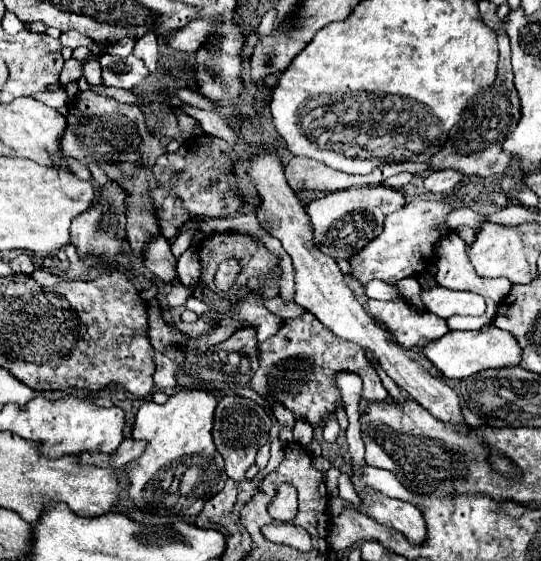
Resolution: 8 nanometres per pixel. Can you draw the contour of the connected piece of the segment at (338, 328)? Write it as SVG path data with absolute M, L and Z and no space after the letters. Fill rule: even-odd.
M263 153L255 161L249 163L249 175L255 181L255 187L261 195L261 207L257 209L257 219L261 227L275 239L281 241L283 249L289 253L293 259L295 267L295 301L303 305L307 311L311 311L327 329L331 329L337 337L353 341L361 345L363 349L369 349L375 353L375 359L379 365L385 369L385 373L401 387L405 389L421 407L429 409L433 417L437 417L443 423L449 425L461 425L463 413L461 413L461 403L457 393L445 385L439 377L429 375L423 371L415 361L411 361L405 355L405 349L399 347L393 339L391 333L383 327L379 327L359 305L359 301L353 297L351 289L345 283L343 273L339 271L337 263L333 257L327 257L325 253L319 251L319 247L313 241L313 229L307 219L307 213L299 199L295 197L293 189L287 185L287 179L283 175L283 163L277 153Z

